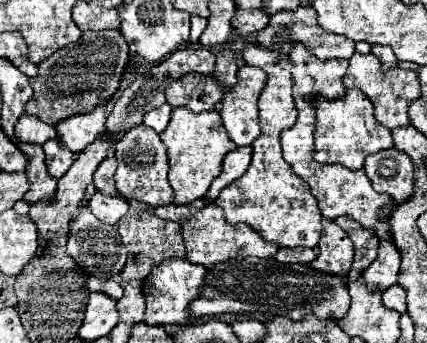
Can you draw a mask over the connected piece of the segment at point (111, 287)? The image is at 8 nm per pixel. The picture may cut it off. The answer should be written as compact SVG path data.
M116 280L102 282L102 292L108 294L110 298L114 298L114 300L120 300L120 298L124 296L124 290L122 290L122 286L120 286Z

